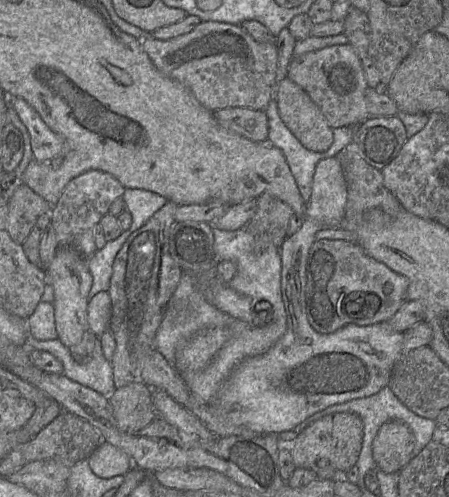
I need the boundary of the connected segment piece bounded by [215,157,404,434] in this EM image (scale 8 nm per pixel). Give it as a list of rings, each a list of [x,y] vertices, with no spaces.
[[[336,157],[320,160],[315,168],[312,191],[306,202],[303,222],[297,232],[281,243],[281,296],[286,312],[286,330],[265,353],[241,362],[222,387],[215,409],[228,423],[245,426],[257,434],[280,434],[289,431],[309,416],[329,406],[373,395],[388,385],[393,368],[404,353],[403,333],[394,331],[388,321],[359,326],[348,324],[330,334],[316,332],[305,313],[306,263],[317,231],[338,226],[345,215],[347,184]]]

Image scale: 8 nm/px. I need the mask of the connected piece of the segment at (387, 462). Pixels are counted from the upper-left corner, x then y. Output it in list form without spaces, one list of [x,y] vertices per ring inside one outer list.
[[[389,421],[378,430],[372,442],[372,456],[385,473],[400,471],[411,459],[414,436],[401,421]]]

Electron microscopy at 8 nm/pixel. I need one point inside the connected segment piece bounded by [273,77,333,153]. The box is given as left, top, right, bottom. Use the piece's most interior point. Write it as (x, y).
(302, 117)

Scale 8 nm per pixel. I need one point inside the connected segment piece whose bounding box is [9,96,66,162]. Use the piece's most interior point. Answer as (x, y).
(46, 144)

